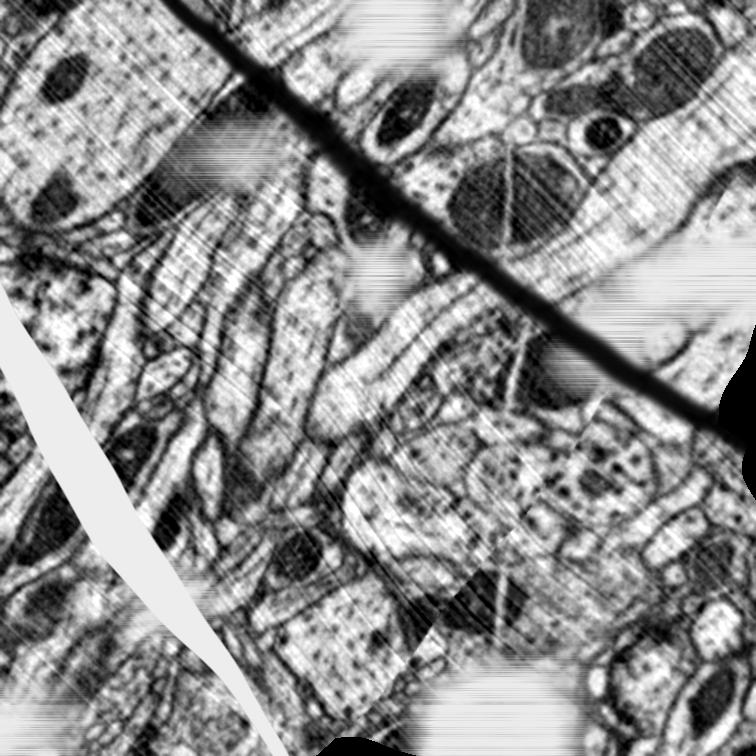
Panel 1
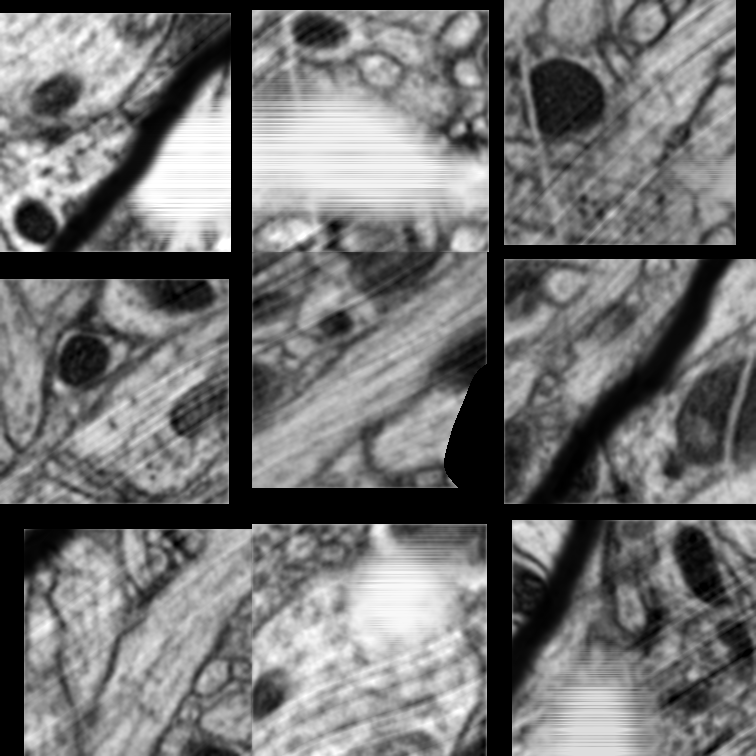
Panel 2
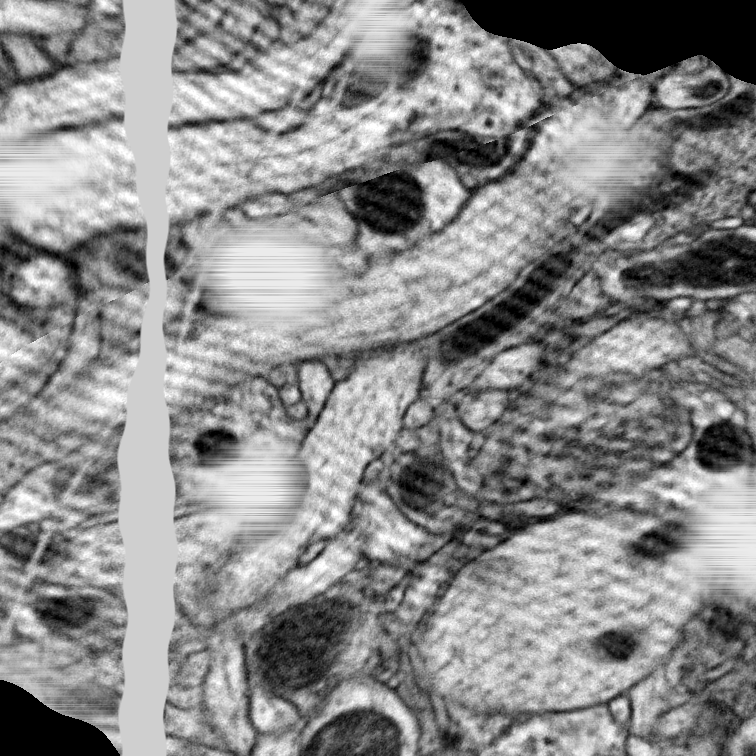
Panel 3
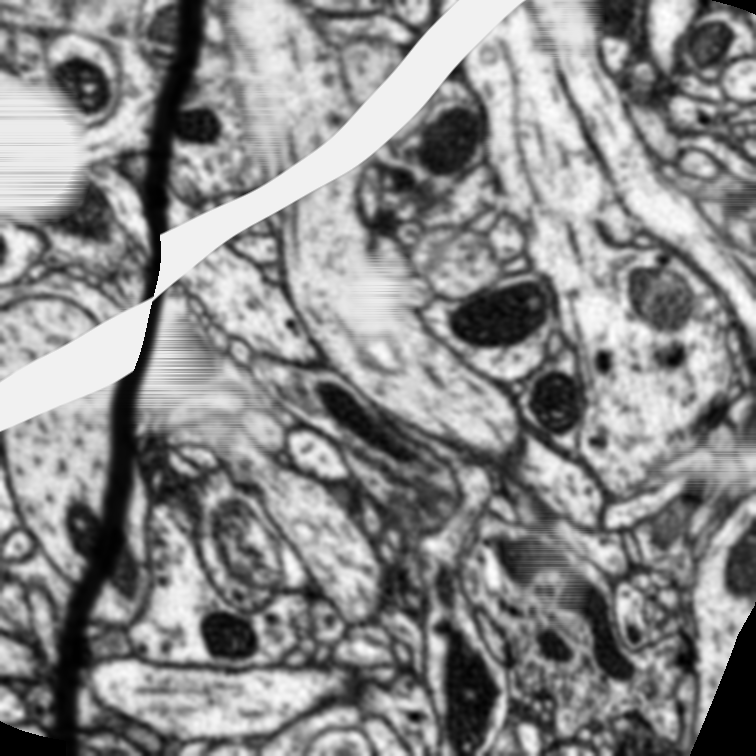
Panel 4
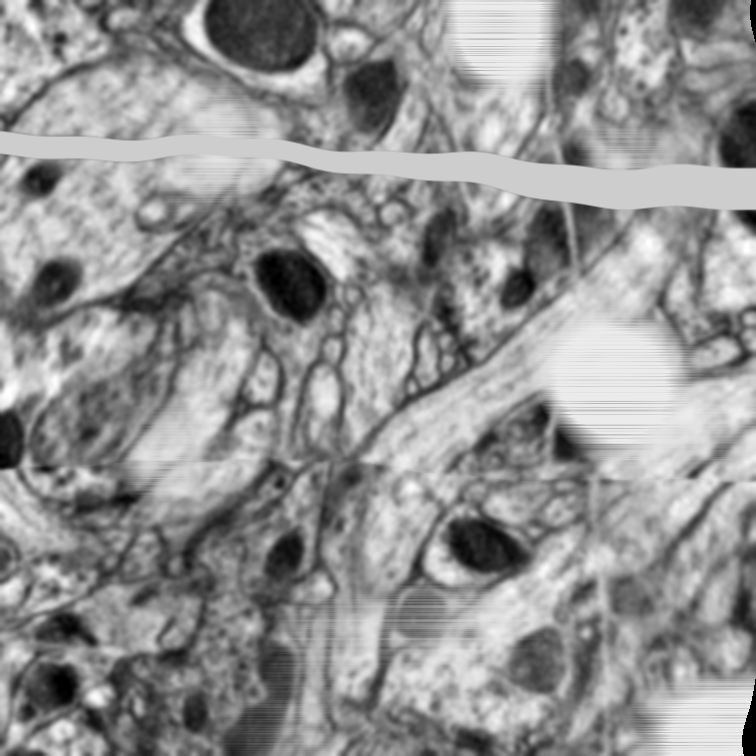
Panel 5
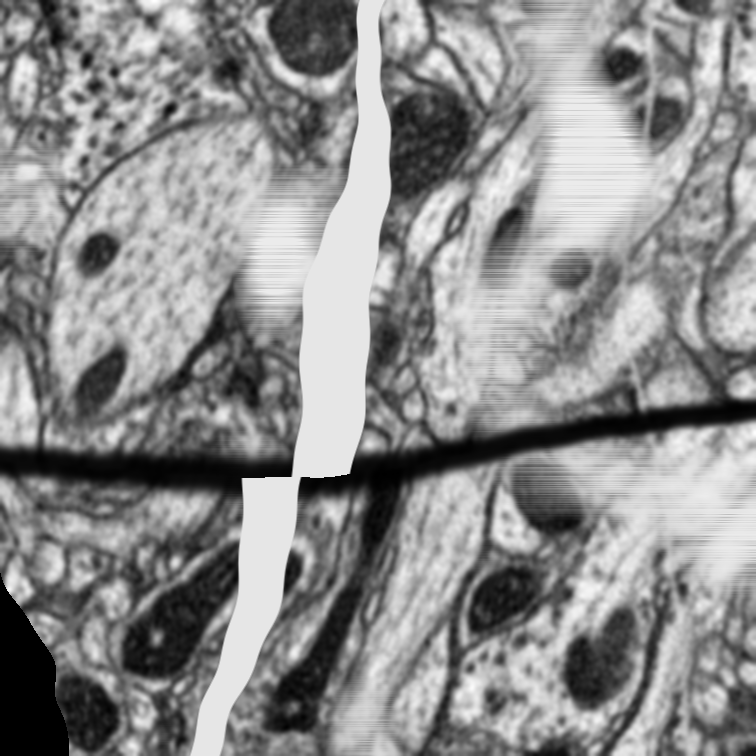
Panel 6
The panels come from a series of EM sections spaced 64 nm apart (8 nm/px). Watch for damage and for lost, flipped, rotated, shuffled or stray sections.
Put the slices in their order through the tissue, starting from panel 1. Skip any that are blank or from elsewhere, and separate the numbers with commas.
1, 2, 5, 4, 3, 6

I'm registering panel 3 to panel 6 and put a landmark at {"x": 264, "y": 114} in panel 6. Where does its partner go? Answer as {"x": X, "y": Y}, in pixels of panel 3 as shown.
{"x": 433, "y": 686}

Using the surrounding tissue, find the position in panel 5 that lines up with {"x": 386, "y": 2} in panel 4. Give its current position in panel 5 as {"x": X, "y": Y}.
{"x": 697, "y": 336}

